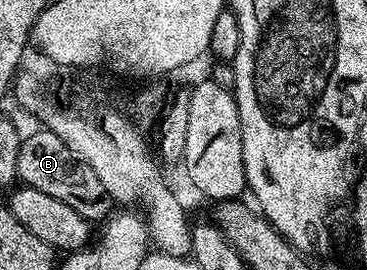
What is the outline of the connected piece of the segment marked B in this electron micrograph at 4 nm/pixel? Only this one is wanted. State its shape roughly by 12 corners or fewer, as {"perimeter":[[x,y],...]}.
{"perimeter":[[46,129],[18,151],[18,178],[99,223],[113,211],[101,179]]}

